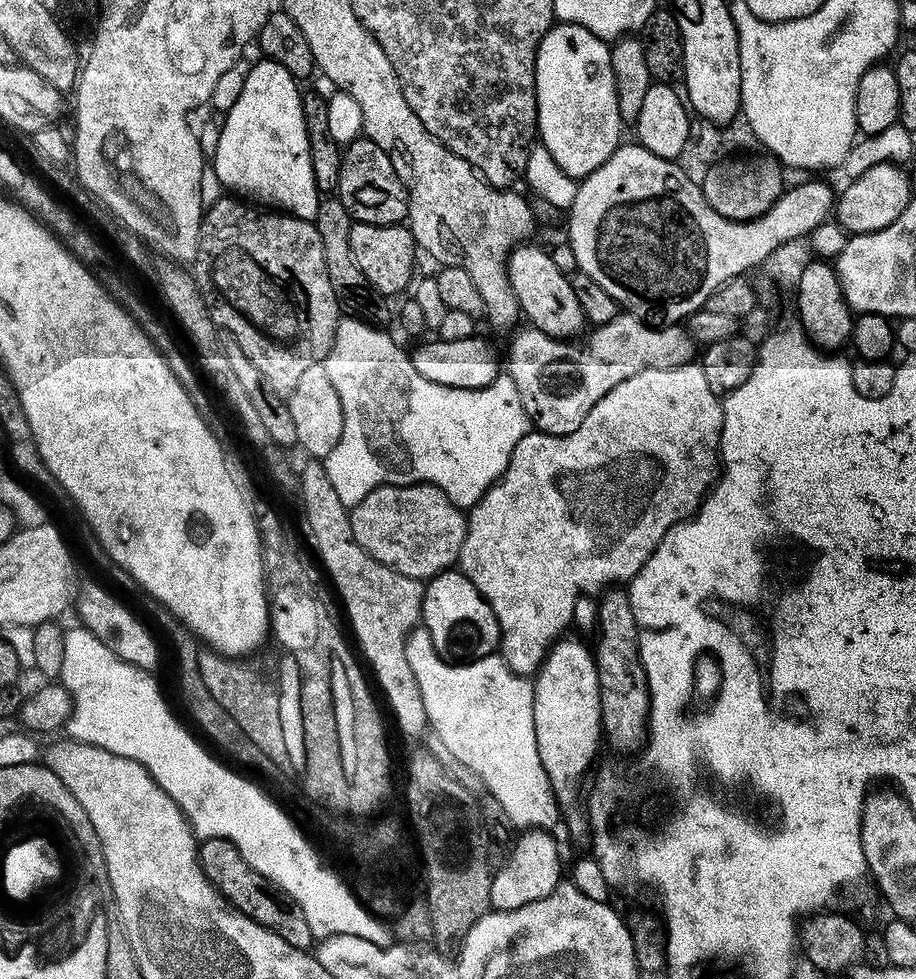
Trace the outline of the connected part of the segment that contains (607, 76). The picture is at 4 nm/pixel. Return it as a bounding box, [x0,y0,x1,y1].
[536,23,622,176]

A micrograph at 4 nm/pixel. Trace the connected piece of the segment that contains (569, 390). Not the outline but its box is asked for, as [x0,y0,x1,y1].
[506,312,696,436]

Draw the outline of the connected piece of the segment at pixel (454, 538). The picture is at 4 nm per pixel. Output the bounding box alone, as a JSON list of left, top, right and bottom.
[350,484,468,582]

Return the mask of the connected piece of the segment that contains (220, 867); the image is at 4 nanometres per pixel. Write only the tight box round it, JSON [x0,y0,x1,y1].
[198,836,314,950]

